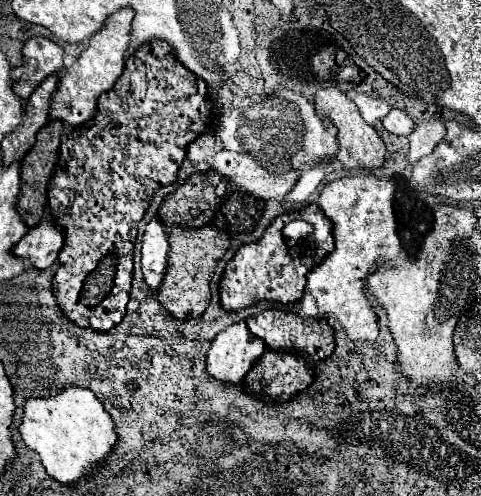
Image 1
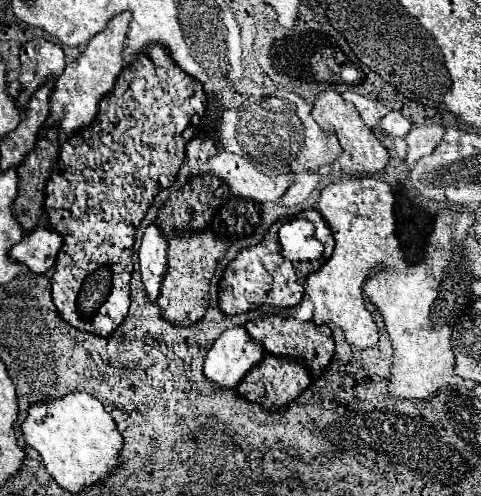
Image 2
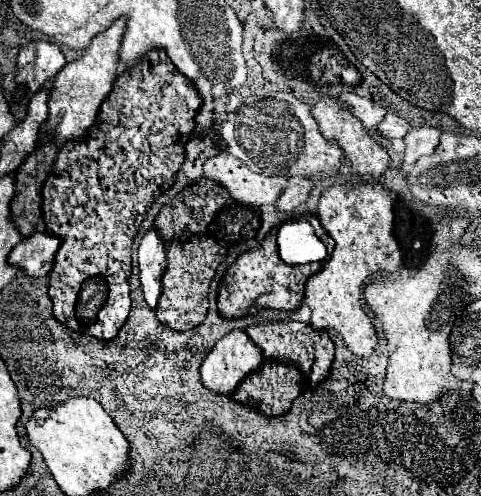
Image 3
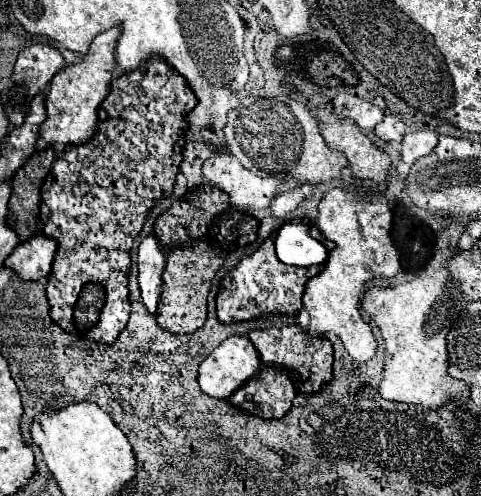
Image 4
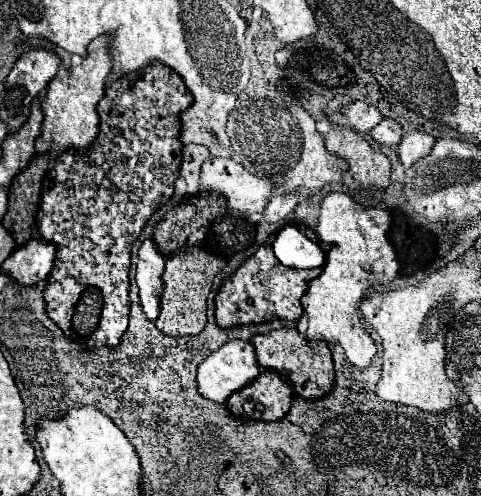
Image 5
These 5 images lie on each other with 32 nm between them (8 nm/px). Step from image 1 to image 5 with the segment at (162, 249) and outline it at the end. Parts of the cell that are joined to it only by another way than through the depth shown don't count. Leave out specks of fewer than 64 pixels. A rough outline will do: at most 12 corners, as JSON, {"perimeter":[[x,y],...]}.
{"perimeter":[[152,240],[138,252],[136,282],[148,320],[160,314],[164,256]]}

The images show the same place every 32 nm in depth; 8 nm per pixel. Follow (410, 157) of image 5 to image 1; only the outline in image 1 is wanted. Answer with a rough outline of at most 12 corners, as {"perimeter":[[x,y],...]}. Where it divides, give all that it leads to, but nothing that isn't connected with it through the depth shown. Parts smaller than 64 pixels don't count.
{"perimeter":[[442,120],[418,124],[408,136],[408,162],[430,154],[444,138]]}

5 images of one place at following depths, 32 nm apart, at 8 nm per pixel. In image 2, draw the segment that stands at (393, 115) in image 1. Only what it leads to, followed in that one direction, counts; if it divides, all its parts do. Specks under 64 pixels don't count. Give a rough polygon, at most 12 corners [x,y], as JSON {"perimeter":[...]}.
{"perimeter":[[388,112],[380,128],[388,136],[406,136],[412,122],[400,112]]}

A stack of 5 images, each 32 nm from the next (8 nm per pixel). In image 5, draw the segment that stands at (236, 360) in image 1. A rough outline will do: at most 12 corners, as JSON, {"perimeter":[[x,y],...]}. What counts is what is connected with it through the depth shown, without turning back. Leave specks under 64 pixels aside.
{"perimeter":[[232,340],[196,376],[198,392],[226,404],[256,376],[254,346]]}

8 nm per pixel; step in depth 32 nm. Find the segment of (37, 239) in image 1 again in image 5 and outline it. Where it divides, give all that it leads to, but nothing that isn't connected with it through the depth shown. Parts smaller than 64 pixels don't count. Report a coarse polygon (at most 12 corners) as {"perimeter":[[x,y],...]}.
{"perimeter":[[30,240],[16,248],[2,272],[20,286],[46,280],[56,246]]}

